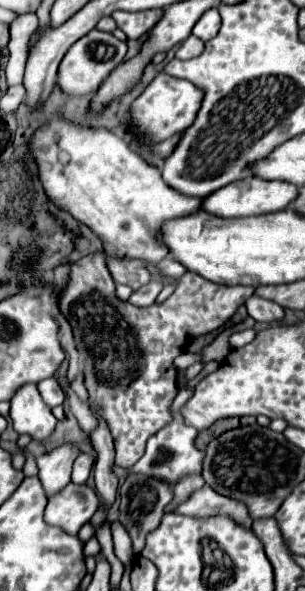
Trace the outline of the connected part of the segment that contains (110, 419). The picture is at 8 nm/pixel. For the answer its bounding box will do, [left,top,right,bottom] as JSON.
[60,252,252,466]

